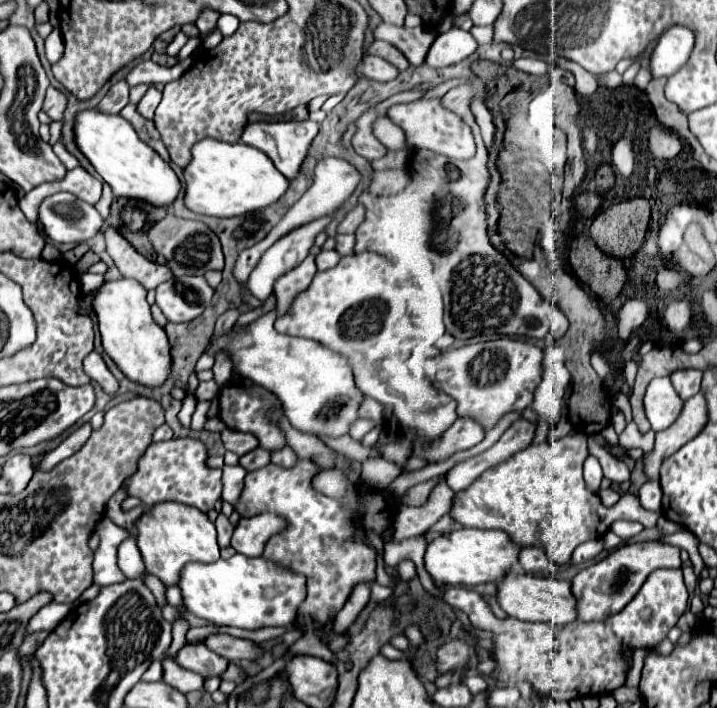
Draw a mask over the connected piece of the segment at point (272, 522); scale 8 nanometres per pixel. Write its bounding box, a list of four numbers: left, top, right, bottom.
[232,514,286,558]

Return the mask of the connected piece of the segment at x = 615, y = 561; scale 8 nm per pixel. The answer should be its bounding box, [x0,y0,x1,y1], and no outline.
[570,542,680,622]

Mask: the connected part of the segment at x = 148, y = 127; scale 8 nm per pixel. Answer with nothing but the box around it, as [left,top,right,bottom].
[120,104,170,162]

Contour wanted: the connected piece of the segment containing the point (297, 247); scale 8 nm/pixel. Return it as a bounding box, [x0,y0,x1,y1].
[246,214,334,304]

